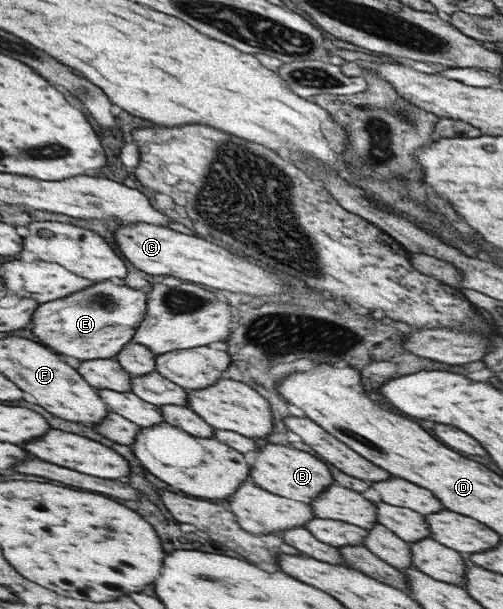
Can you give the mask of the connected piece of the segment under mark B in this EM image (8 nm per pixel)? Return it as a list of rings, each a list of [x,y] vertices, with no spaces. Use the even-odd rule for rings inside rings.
[[[265,444],[261,450],[257,450],[255,462],[251,466],[251,478],[257,482],[257,486],[261,486],[277,496],[293,498],[293,500],[305,502],[305,504],[309,504],[313,498],[317,498],[317,494],[321,494],[327,486],[333,484],[331,472],[327,470],[327,466],[321,460],[317,460],[315,456],[311,456],[307,452],[279,446],[279,444]]]

